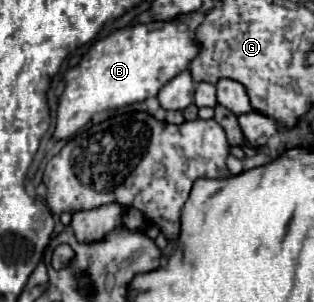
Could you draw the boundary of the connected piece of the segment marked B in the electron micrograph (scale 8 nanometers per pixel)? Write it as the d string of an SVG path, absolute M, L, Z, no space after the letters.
M175 22L135 24L93 42L81 62L63 74L65 92L59 100L53 140L71 138L97 112L123 108L143 102L149 96L157 96L161 86L183 72L197 52L199 46L193 42L189 32L181 32Z

